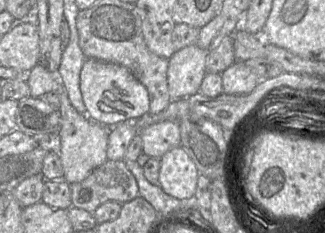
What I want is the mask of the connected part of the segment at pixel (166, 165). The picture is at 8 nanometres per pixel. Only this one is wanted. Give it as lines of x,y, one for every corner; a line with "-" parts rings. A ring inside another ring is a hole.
182,146
166,152
160,161
159,185
163,191
177,199
192,198
199,171

